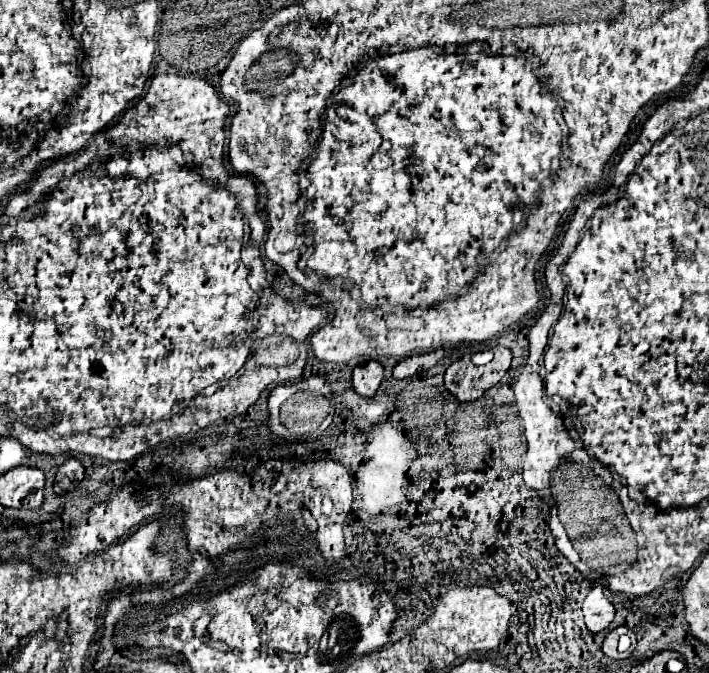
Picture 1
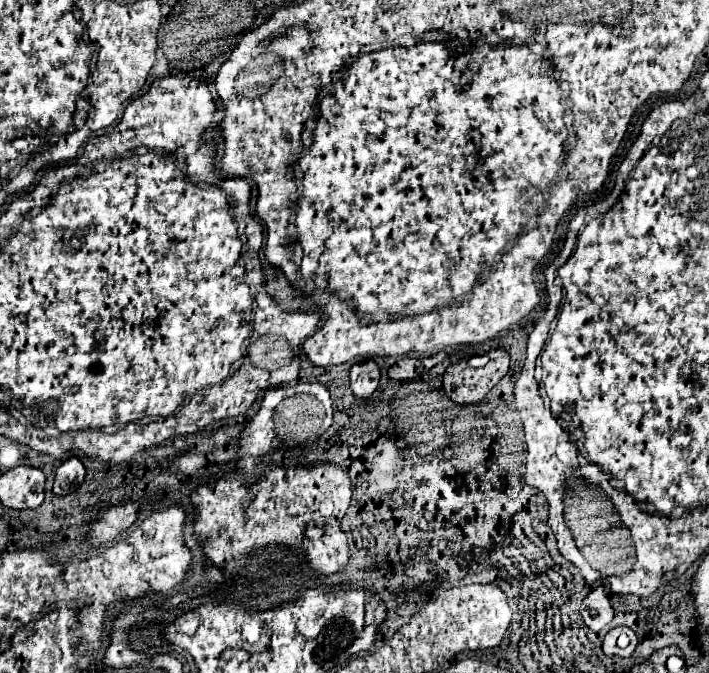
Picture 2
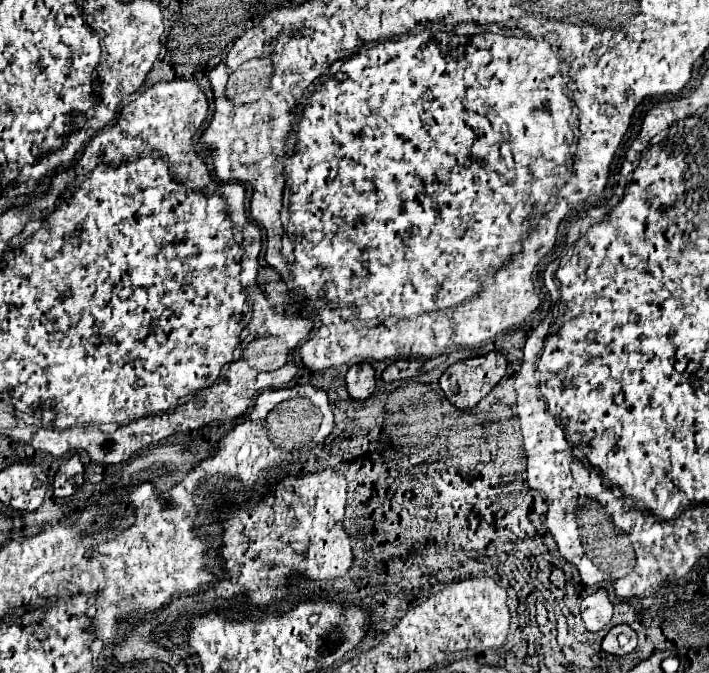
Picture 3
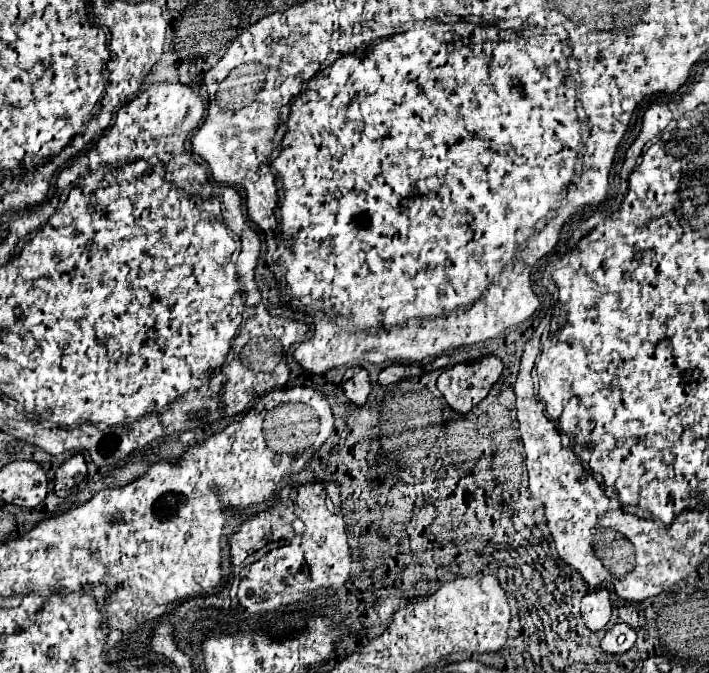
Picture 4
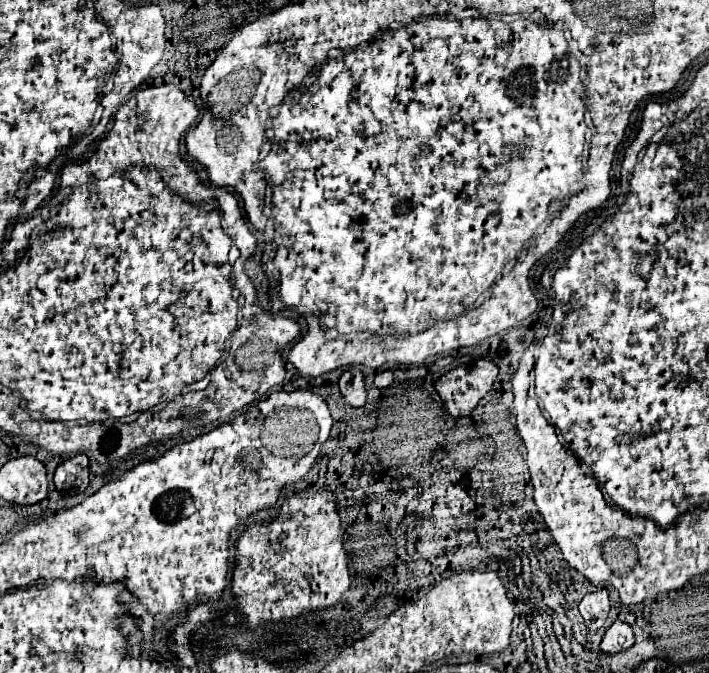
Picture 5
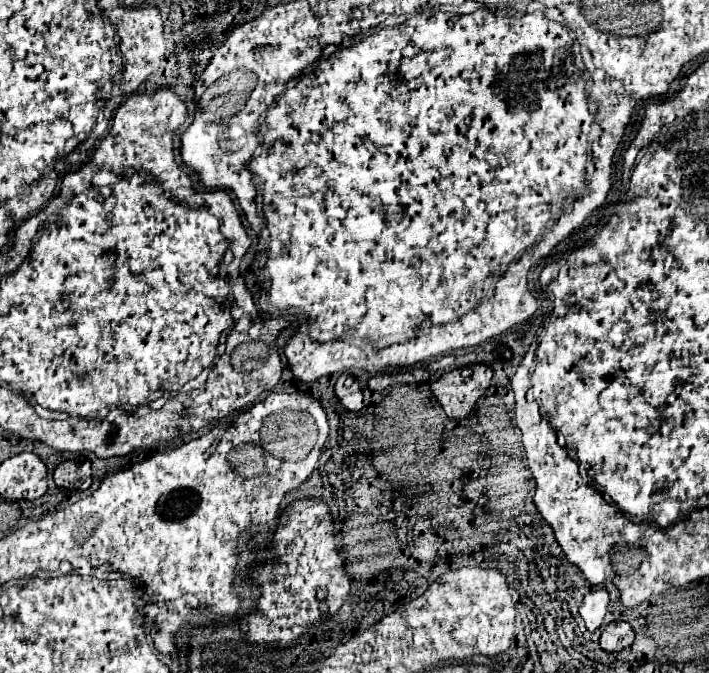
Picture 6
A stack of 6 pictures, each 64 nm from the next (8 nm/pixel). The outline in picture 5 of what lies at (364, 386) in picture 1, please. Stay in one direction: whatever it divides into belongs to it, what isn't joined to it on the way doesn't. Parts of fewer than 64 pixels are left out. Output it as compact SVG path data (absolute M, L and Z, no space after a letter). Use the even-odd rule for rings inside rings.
M352 368L352 370L346 370L342 376L340 376L340 394L342 398L354 406L354 408L360 408L364 406L366 402L366 388L364 388L364 376L360 370Z

